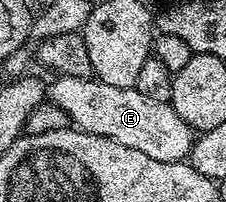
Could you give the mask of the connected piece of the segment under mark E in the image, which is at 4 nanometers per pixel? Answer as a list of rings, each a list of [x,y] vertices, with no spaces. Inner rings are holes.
[[[61,75],[54,82],[49,87],[50,102],[61,105],[78,130],[121,141],[121,145],[129,145],[129,149],[141,149],[141,153],[145,153],[145,157],[153,157],[153,161],[178,163],[190,156],[196,132],[172,109],[170,103],[153,101],[153,97],[145,97],[145,93],[134,86],[105,85],[94,77],[82,79]]]

